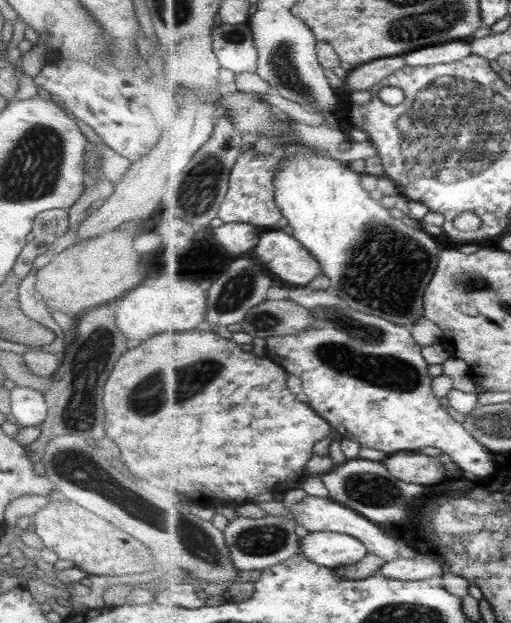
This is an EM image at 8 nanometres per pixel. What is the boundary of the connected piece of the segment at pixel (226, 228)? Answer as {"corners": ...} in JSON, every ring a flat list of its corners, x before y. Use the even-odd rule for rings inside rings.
{"corners":[[224,223,214,230,212,239,228,253,246,253,246,251,252,253,259,245,264,231,249,223]]}

